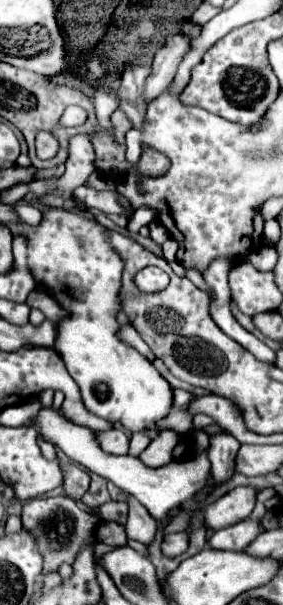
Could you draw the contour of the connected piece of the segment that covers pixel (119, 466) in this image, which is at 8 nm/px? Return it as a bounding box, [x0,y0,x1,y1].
[31,407,213,521]

